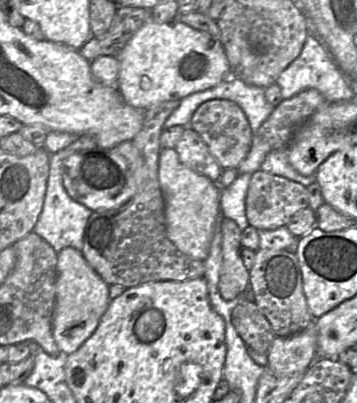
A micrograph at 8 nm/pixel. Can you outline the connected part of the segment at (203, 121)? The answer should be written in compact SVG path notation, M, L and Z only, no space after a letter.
M210 100L194 112L189 127L199 134L223 170L237 169L246 158L252 143L252 132L242 109L229 100Z

